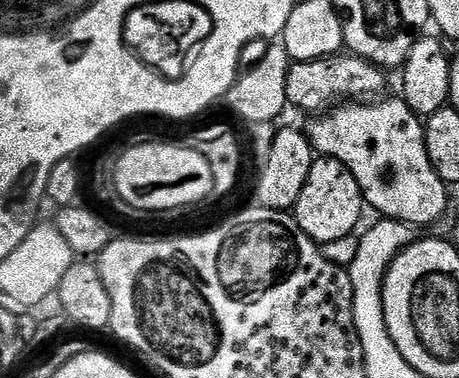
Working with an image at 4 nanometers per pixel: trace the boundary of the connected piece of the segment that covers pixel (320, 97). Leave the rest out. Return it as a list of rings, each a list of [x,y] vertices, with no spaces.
[[[341,53],[331,59],[293,62],[286,77],[286,97],[300,111],[323,113],[345,101],[368,101],[384,87],[385,72],[351,53]]]

